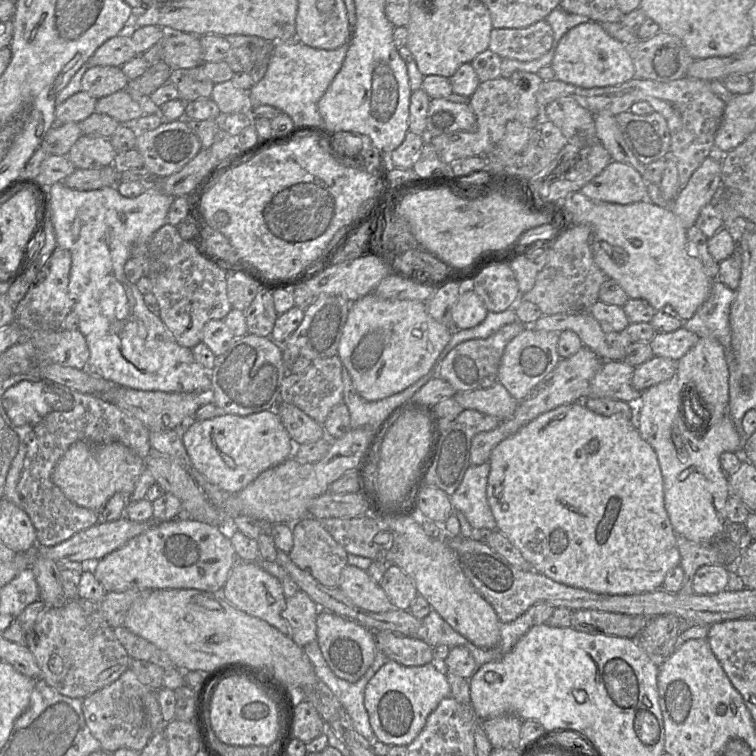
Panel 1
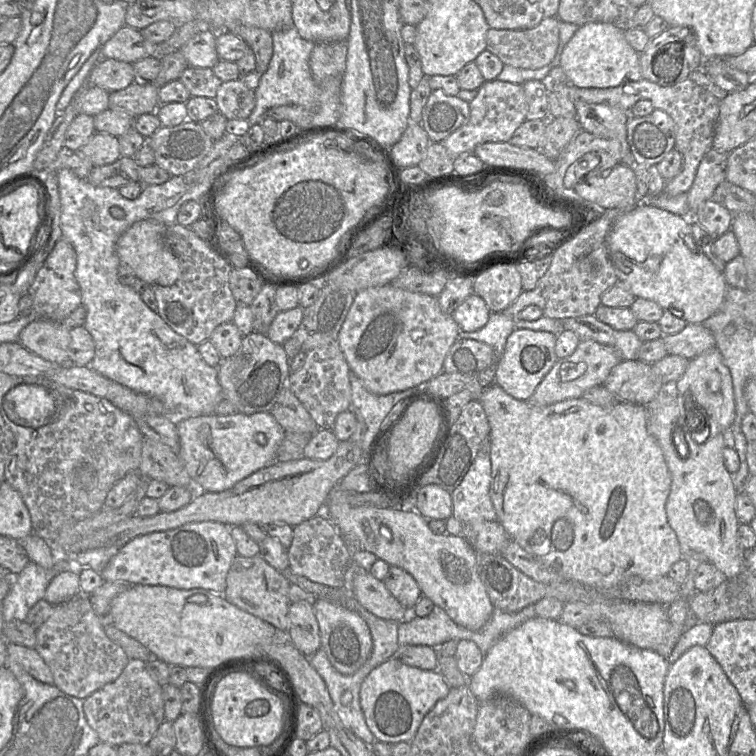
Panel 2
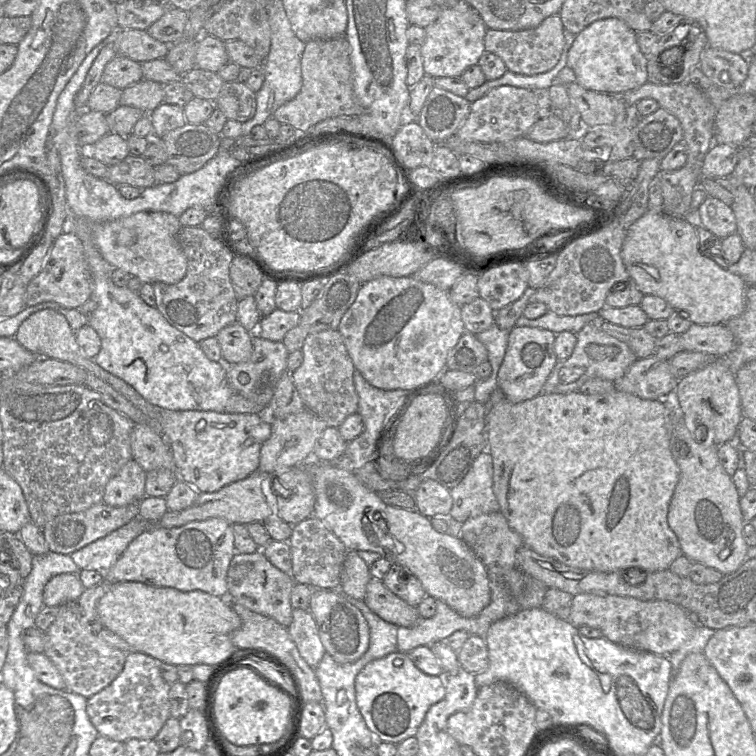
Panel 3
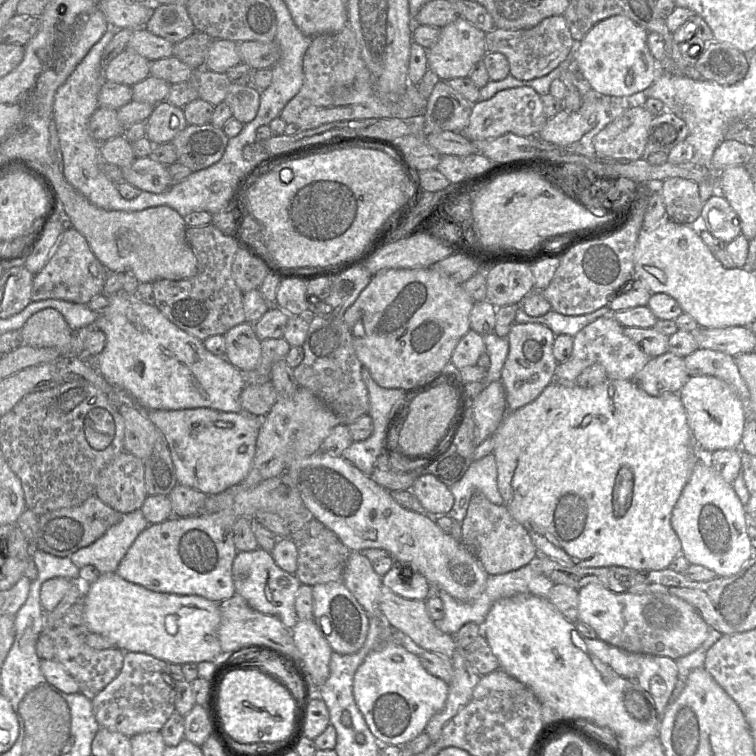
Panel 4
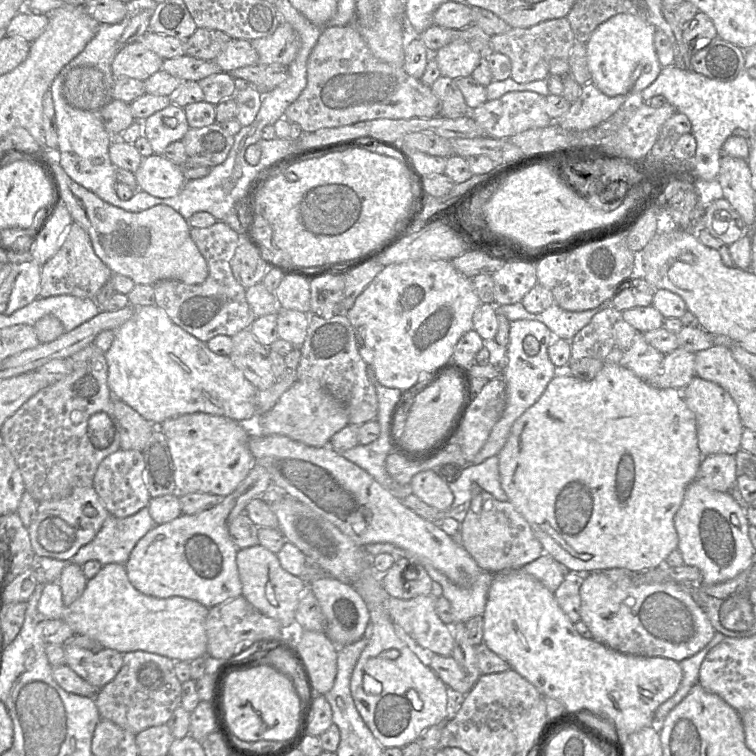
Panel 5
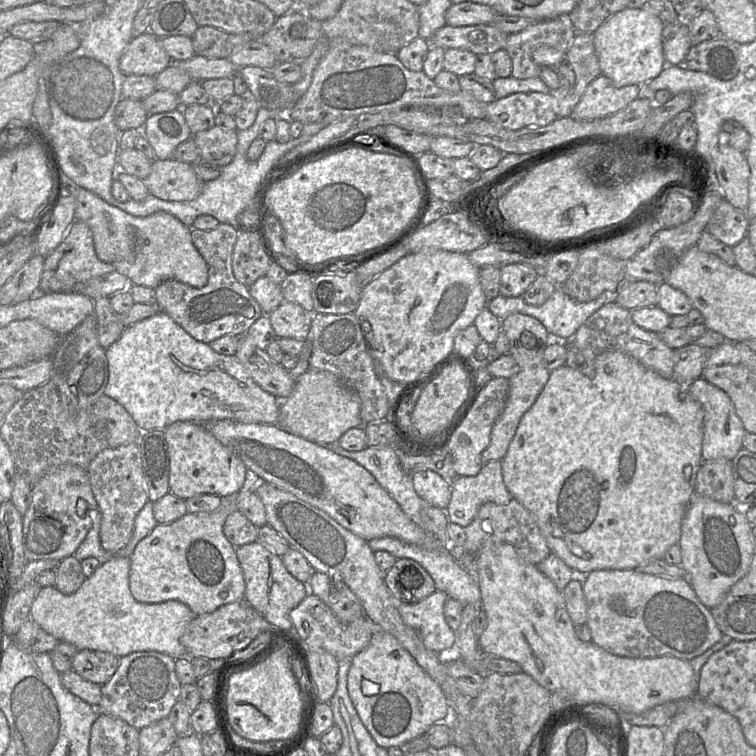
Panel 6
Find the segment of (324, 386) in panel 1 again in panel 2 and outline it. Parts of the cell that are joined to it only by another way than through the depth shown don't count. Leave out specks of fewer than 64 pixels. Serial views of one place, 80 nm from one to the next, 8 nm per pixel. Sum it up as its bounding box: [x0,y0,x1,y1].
[285,340,350,429]

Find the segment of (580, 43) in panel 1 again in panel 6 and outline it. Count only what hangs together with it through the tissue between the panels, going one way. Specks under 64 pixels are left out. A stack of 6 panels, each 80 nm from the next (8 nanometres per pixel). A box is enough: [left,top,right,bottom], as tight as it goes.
[592,8,666,87]

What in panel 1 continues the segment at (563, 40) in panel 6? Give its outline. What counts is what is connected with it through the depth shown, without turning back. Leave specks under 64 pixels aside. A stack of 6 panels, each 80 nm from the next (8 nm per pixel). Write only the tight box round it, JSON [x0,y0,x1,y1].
[488,19,553,62]

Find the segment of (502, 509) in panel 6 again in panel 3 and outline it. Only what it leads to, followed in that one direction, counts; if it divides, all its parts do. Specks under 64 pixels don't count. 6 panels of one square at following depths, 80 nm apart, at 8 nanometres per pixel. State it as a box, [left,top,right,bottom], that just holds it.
[460,512,524,567]

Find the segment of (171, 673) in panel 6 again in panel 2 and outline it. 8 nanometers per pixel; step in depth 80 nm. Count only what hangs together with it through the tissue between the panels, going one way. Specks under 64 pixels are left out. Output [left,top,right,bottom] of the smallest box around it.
[83,659,165,747]

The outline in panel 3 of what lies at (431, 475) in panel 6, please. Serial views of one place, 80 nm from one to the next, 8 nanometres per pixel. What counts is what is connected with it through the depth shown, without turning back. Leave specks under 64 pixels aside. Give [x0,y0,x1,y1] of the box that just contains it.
[413,479,452,518]

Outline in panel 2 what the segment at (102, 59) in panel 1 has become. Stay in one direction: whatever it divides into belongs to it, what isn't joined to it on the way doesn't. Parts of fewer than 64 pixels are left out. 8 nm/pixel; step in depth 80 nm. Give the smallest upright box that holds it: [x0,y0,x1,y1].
[101,25,155,64]

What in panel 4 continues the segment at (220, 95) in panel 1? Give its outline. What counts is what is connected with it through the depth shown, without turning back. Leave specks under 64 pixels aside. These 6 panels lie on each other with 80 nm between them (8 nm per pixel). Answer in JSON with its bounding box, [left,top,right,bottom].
[224,83,260,124]

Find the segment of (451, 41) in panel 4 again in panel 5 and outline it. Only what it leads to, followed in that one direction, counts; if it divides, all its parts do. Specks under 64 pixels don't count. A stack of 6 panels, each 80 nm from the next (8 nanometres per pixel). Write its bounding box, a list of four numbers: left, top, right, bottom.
[431,40,482,79]

